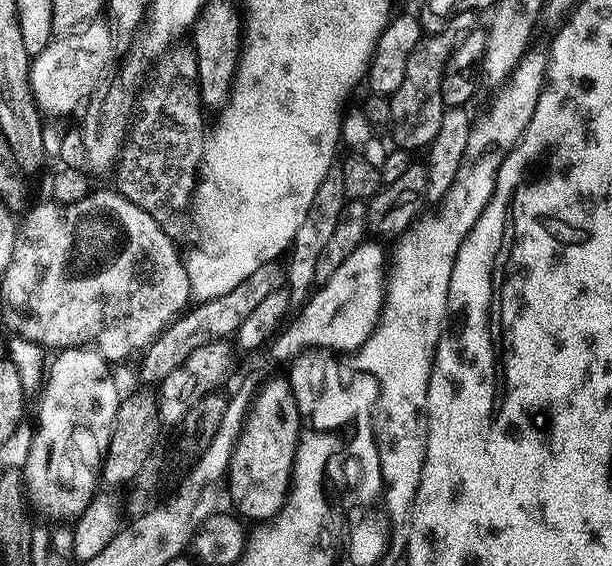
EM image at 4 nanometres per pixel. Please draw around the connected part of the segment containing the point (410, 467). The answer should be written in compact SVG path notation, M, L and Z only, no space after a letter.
M529 49L525 52L524 56L518 61L517 67L512 71L507 82L504 82L499 87L495 88L492 100L488 103L488 112L485 113L484 119L478 120L478 118L472 124L472 131L469 137L469 144L466 145L466 156L461 167L458 169L457 179L450 189L444 195L438 203L436 215L428 215L425 219L417 221L413 227L409 226L405 230L404 234L399 239L395 240L393 251L390 251L390 262L386 267L386 286L384 289L384 309L380 312L380 322L377 323L375 329L372 331L372 336L366 340L363 345L359 347L359 350L355 352L355 362L361 363L365 368L370 369L370 373L374 378L378 380L379 389L374 393L374 399L368 407L368 433L374 437L376 441L376 447L380 451L380 461L384 463L384 475L388 480L388 503L370 503L368 509L364 511L372 511L368 515L382 515L386 509L390 509L390 505L397 509L397 514L403 518L411 518L412 506L414 505L414 497L416 496L416 490L420 484L420 478L422 477L422 469L424 468L424 458L426 457L426 441L428 440L428 413L426 411L426 393L428 392L428 382L430 381L430 373L432 372L432 362L436 356L436 346L440 340L441 335L446 330L446 320L448 319L448 290L450 289L450 273L454 269L456 264L456 254L458 249L462 245L462 241L470 233L470 229L478 221L480 214L486 209L486 205L492 200L492 194L496 188L496 178L498 177L498 169L502 165L504 159L510 152L512 152L517 143L520 142L521 137L524 135L524 130L530 125L530 119L534 117L534 109L538 105L538 97L540 92L544 89L544 84L548 77L548 51L542 49L542 51L535 51L535 49Z

